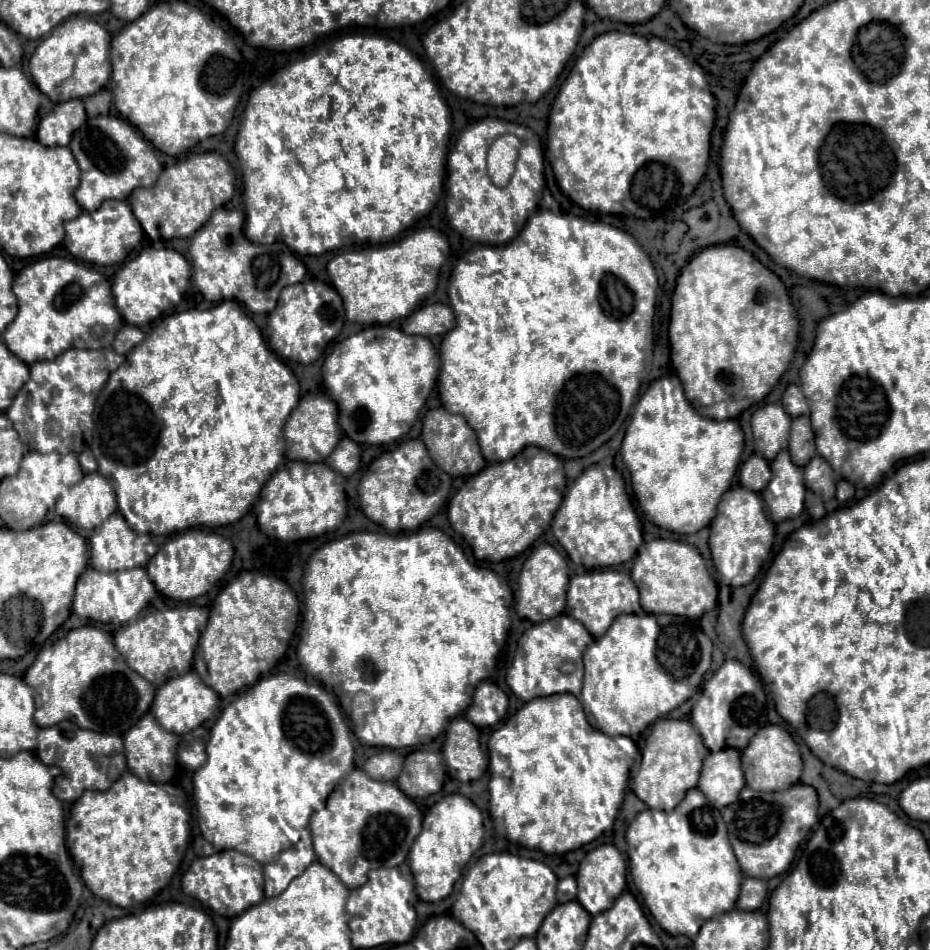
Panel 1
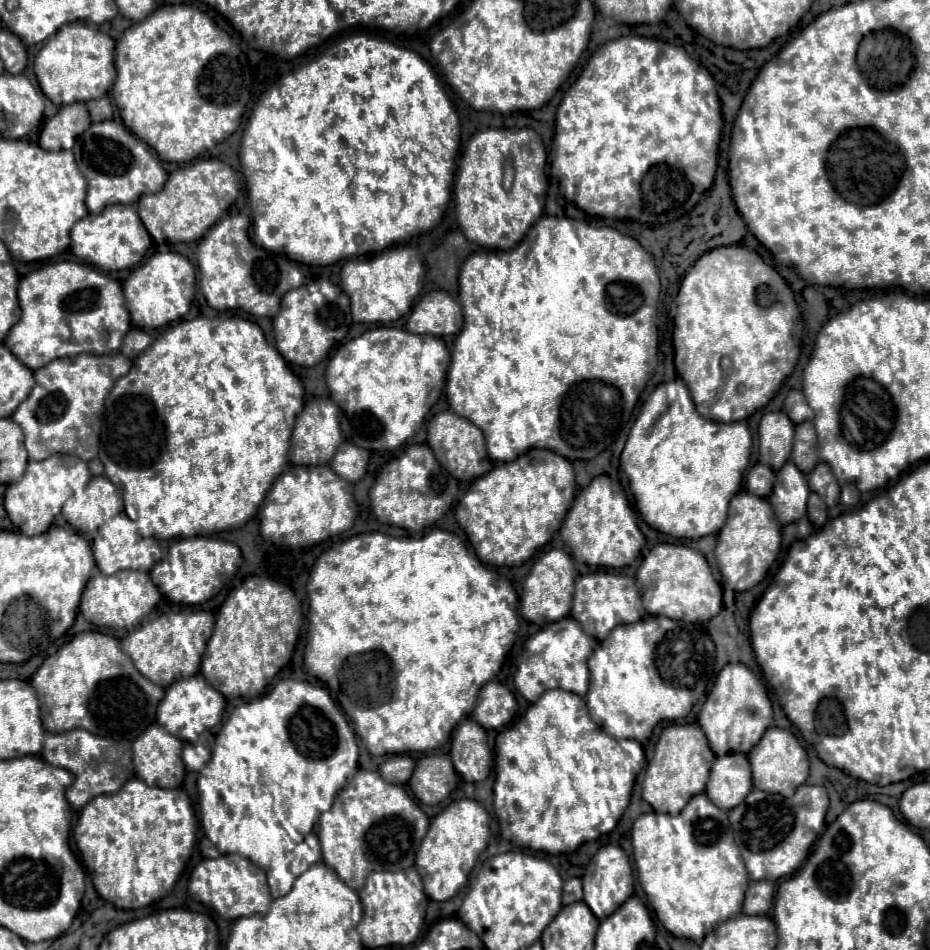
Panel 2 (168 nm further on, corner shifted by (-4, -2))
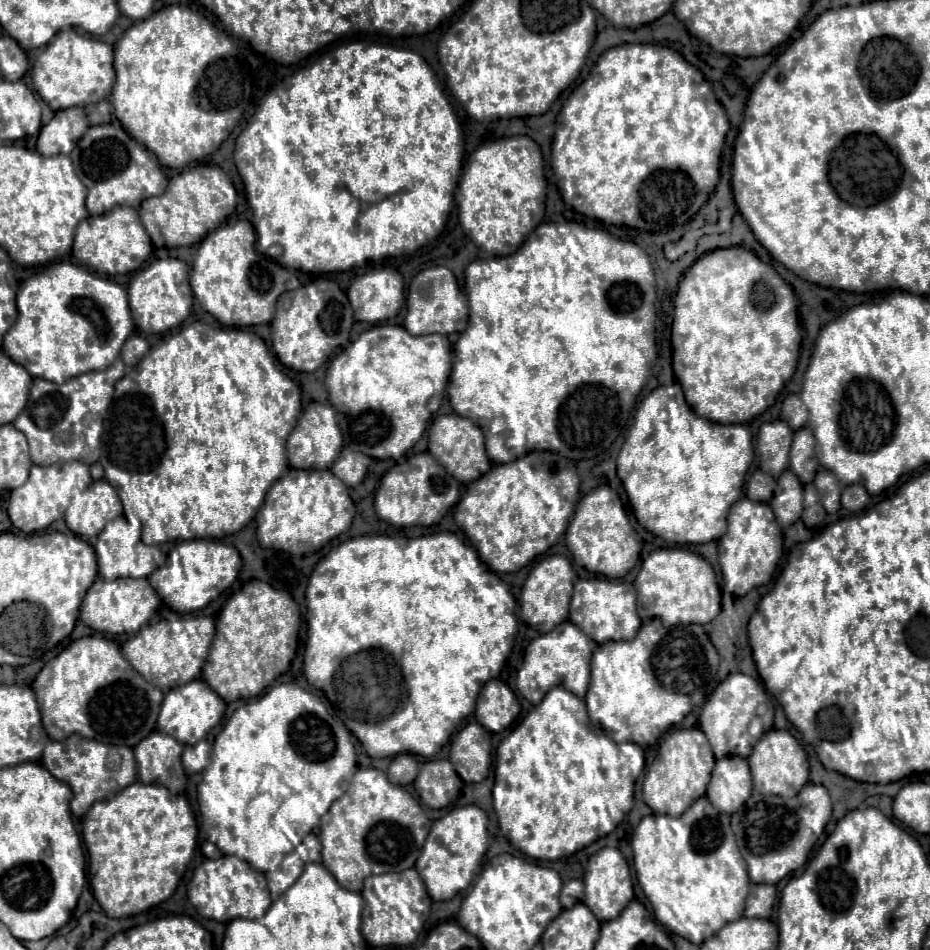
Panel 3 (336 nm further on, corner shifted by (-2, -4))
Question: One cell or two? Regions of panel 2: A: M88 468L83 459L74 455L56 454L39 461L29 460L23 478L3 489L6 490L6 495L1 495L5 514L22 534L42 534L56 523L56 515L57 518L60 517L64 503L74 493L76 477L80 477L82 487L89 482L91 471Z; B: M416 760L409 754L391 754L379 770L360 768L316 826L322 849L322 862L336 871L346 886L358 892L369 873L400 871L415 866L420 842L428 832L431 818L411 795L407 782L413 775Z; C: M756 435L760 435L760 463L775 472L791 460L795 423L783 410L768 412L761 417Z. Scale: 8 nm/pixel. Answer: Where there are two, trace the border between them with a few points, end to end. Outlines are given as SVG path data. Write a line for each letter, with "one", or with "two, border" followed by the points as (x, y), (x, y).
A: one
B: two, border (379, 770), (378, 773), (386, 781), (405, 786)
C: one

